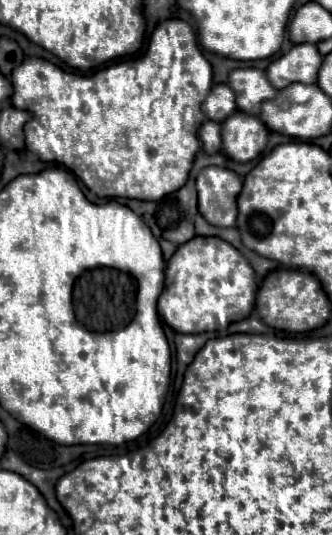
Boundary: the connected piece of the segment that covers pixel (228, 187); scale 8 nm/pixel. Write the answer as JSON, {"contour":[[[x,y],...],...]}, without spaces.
{"contour":[[[203,168],[197,176],[199,212],[203,218],[213,226],[235,226],[237,196],[241,186],[241,176],[229,168]]]}

